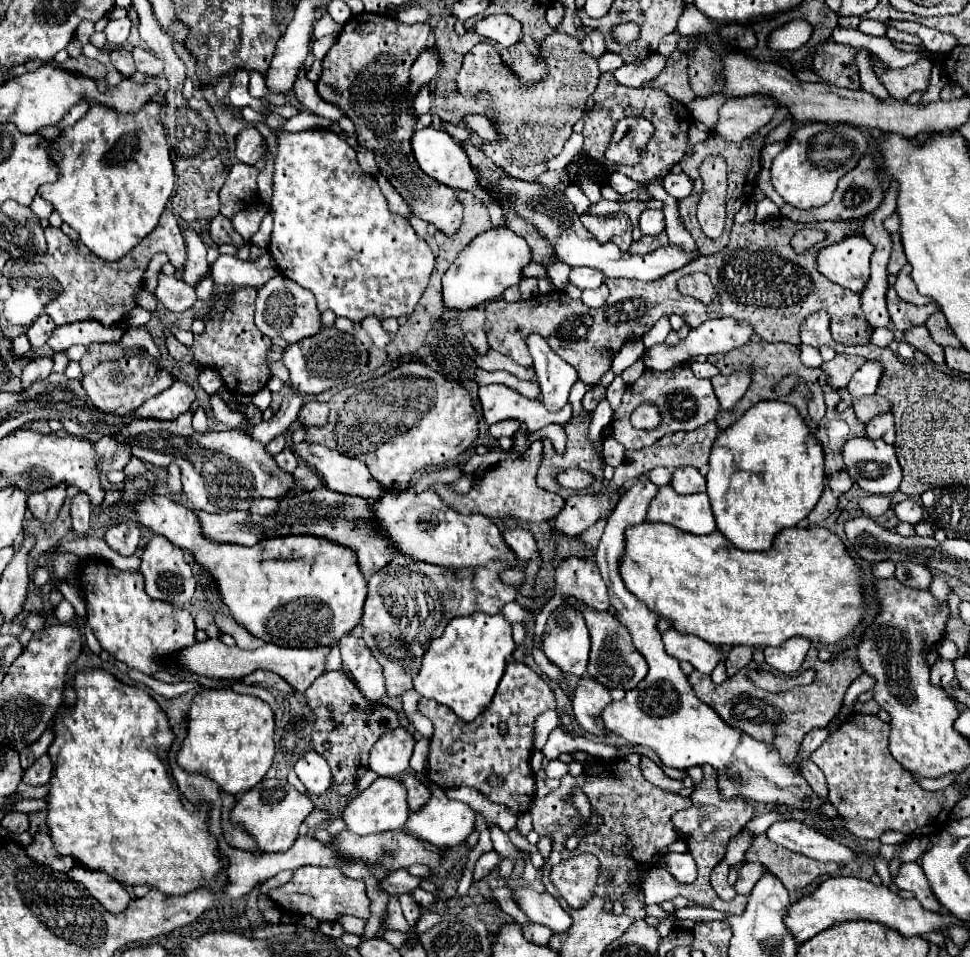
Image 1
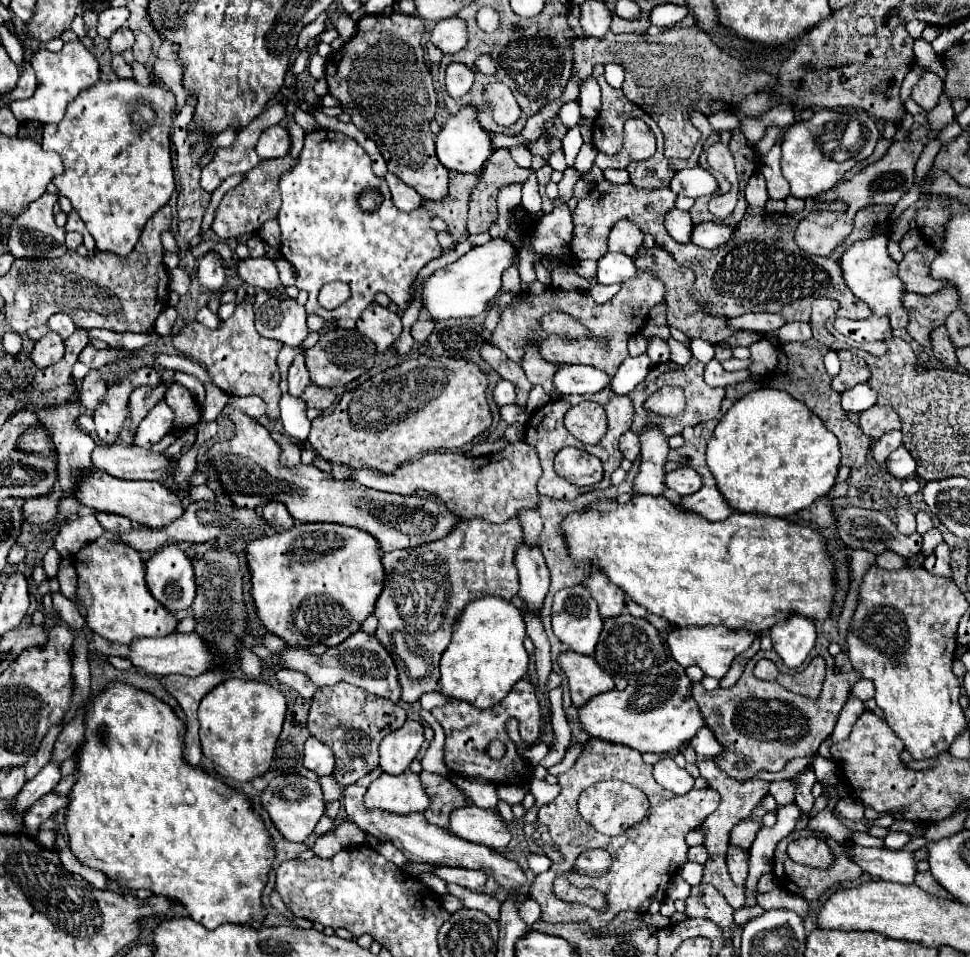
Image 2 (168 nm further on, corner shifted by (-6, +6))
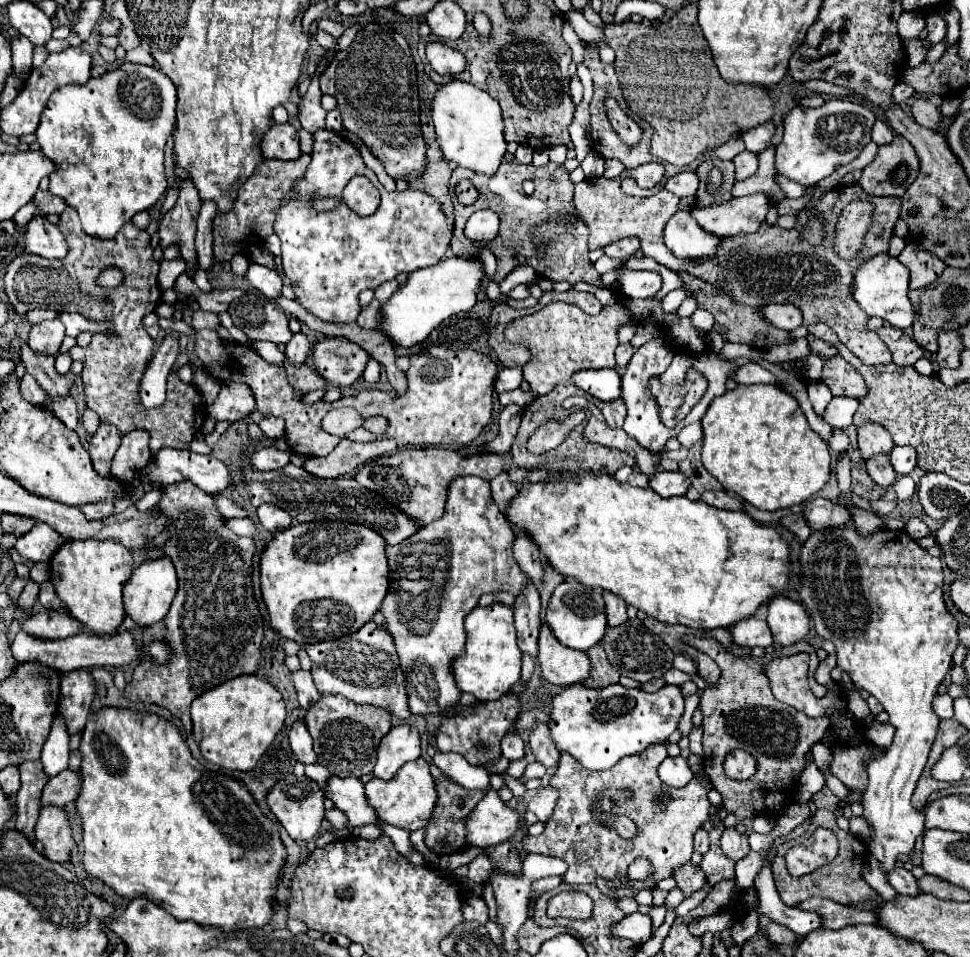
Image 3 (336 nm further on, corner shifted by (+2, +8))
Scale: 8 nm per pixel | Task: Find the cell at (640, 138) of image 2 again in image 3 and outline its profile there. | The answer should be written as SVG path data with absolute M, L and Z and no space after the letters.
M609 159L609 161L605 161L605 173L603 173L603 177L615 179L615 177L619 177L623 173L623 169L625 169L625 165L621 161Z

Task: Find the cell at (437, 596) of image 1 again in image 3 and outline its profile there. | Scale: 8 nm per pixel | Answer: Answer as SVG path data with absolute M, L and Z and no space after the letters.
M465 475L455 477L449 485L445 515L439 521L419 529L413 537L407 537L399 545L387 545L391 585L381 605L387 617L387 629L395 639L399 661L405 673L405 687L409 695L409 709L413 715L449 715L455 711L461 689L453 679L453 661L465 651L463 619L483 593L509 591L515 597L529 585L529 577L519 569L513 559L515 533L491 497L489 483L481 477Z

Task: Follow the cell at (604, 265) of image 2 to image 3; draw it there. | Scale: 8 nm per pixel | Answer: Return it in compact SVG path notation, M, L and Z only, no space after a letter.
M623 265L617 267L617 279L621 281L623 293L631 299L647 299L655 297L655 293L661 289L663 281L657 273L653 271L631 271L625 269Z

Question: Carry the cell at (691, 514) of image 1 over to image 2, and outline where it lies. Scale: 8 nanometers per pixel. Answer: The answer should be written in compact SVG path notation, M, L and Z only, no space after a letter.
M701 487L697 493L675 501L675 505L679 509L699 515L705 521L723 521L733 513L731 507L721 497L721 493L717 491L717 487Z

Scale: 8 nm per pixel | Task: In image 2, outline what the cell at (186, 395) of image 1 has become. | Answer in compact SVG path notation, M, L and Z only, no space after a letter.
M161 399L161 403L157 403L157 407L153 407L153 411L149 411L149 415L137 427L133 445L149 449L153 443L161 441L173 429L173 419L173 409L165 403L165 399Z

